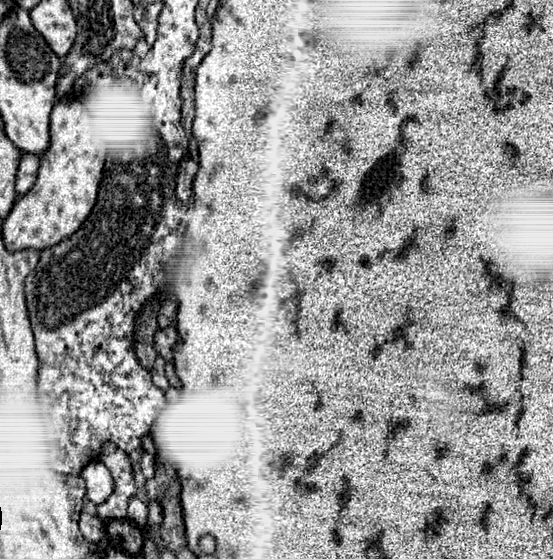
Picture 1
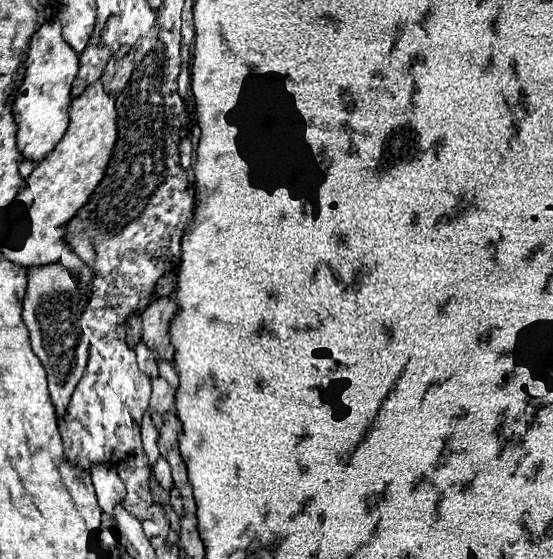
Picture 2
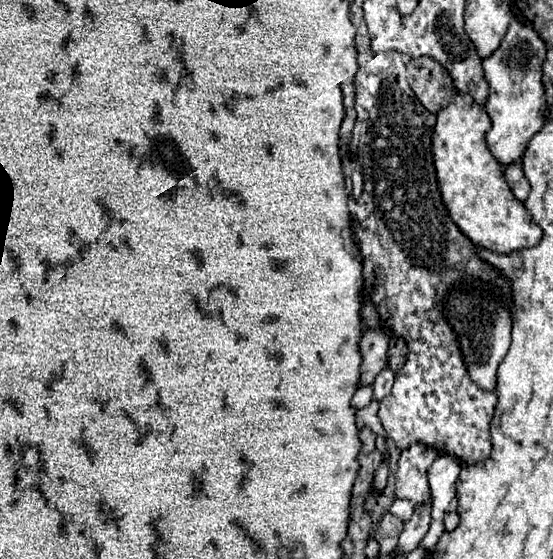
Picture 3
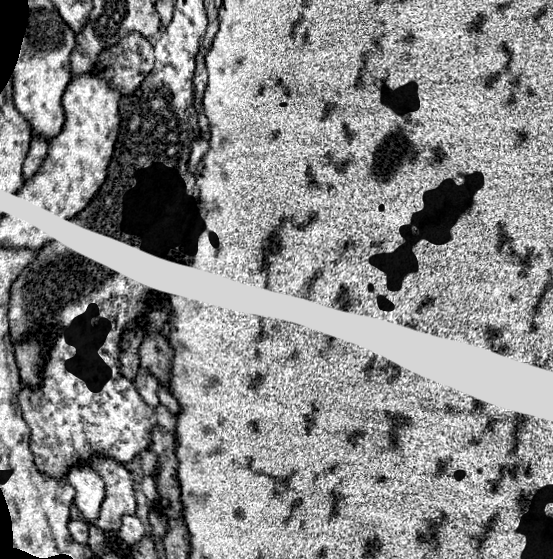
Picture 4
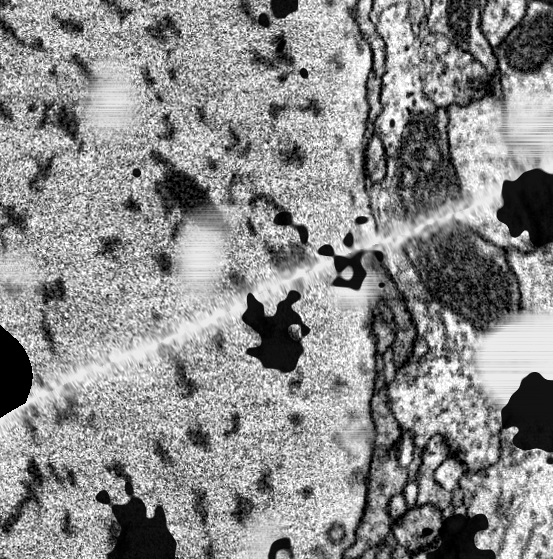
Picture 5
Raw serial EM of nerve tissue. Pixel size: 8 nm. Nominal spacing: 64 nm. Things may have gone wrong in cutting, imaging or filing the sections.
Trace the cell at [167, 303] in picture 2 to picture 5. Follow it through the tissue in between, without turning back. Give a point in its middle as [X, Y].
[384, 336]

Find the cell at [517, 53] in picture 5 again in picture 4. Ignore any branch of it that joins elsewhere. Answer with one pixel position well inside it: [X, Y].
[41, 42]

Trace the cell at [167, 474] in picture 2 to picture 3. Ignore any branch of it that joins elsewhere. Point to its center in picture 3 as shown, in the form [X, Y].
[379, 481]

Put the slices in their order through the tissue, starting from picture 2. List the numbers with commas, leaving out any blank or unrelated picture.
2, 3, 4, 1, 5

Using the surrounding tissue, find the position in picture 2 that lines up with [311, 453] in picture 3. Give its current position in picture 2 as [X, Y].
[224, 437]

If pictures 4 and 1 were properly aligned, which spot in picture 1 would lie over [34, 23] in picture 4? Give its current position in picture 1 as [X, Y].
[16, 51]

